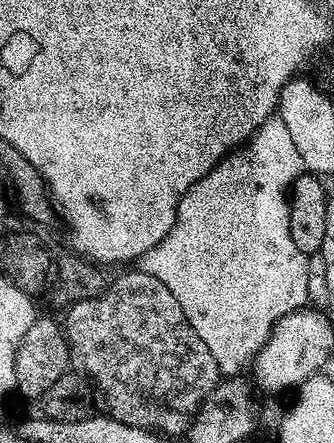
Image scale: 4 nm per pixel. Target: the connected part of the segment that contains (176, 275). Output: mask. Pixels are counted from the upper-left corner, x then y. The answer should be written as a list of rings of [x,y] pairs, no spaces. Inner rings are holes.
[[[279,115],[267,117],[260,130],[252,134],[243,147],[237,147],[231,153],[227,153],[206,176],[198,179],[198,183],[194,183],[186,190],[178,203],[174,227],[170,227],[166,239],[162,239],[162,243],[150,247],[150,251],[146,251],[146,255],[142,255],[138,262],[139,272],[154,275],[154,279],[162,279],[162,283],[166,283],[166,287],[170,287],[174,299],[178,299],[178,303],[182,303],[182,311],[186,311],[186,319],[190,319],[190,327],[194,327],[194,331],[198,331],[202,343],[206,343],[206,347],[210,347],[210,355],[214,355],[221,374],[225,378],[232,379],[243,374],[240,372],[251,366],[252,362],[256,360],[260,348],[268,342],[272,328],[283,317],[293,313],[295,309],[305,308],[309,304],[308,261],[310,261],[310,257],[309,254],[298,249],[290,233],[289,194],[292,185],[302,174],[303,169],[304,160],[302,155],[298,155],[298,147],[294,147],[294,139],[290,139],[290,130],[287,129],[286,123]]]

